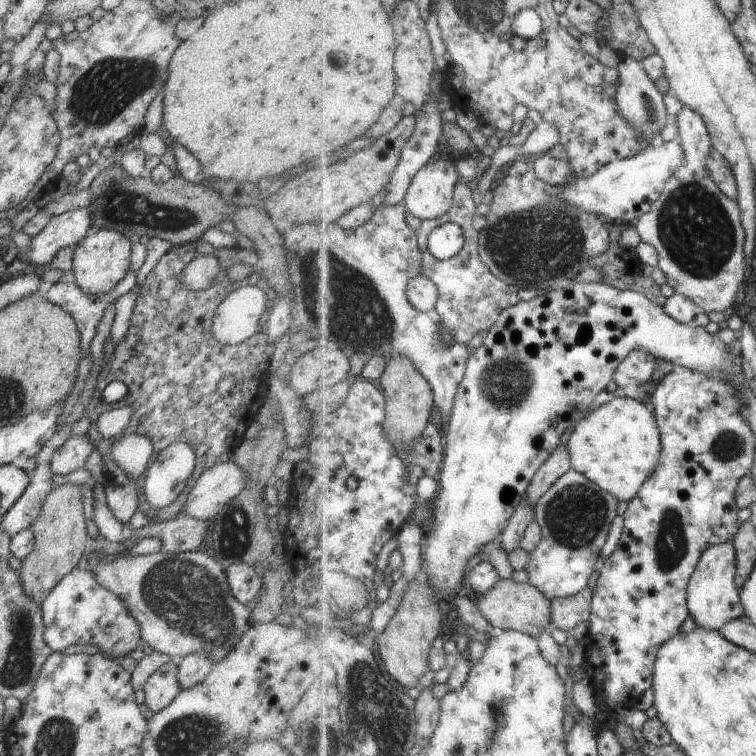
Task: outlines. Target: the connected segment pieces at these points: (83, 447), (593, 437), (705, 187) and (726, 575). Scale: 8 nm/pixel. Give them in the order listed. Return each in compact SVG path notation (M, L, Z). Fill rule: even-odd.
M88 434L72 435L51 459L52 473L64 476L84 468L94 450L95 442Z
M614 398L580 420L568 444L573 469L587 475L601 488L629 504L638 499L645 485L663 462L663 432L653 406L634 398Z
M685 106L678 117L679 137L685 151L685 164L666 184L662 196L647 214L638 218L635 227L646 243L652 244L659 253L659 268L665 273L667 283L679 293L693 299L700 311L727 312L737 300L740 288L743 288L747 276L747 230L739 202L731 200L714 181L709 170L709 159L714 146L704 118Z
M735 540L712 546L704 555L689 588L689 606L698 626L721 629L732 620L746 617L742 590L737 585L739 552Z

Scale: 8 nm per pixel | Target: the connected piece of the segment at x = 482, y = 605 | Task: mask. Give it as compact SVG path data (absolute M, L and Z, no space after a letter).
M502 579L486 595L478 596L476 602L482 615L499 631L515 629L538 638L544 632L554 631L551 624L553 602L529 582L519 584L511 579Z

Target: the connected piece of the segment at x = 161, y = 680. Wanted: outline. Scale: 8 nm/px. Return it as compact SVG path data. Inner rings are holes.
M171 661L161 667L155 674L152 674L144 684L145 704L153 713L164 710L180 694L181 689L177 680L177 673L178 664Z

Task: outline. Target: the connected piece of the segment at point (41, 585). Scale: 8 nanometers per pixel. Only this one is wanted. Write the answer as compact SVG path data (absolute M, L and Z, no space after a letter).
M52 484L51 490L42 502L37 520L31 525L30 530L35 539L34 549L21 562L19 576L25 594L40 604L64 576L78 567L86 550L89 535L86 531L81 488L78 484Z

